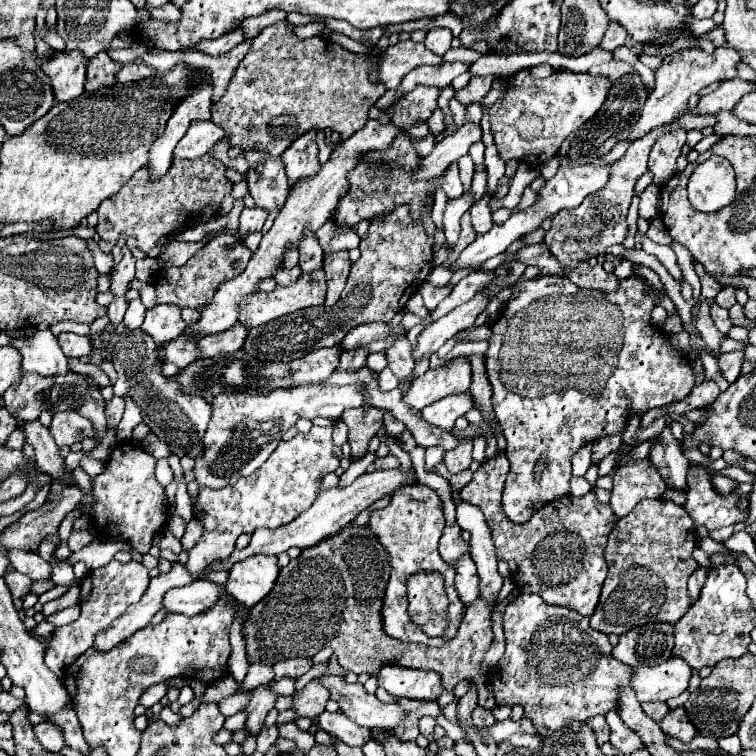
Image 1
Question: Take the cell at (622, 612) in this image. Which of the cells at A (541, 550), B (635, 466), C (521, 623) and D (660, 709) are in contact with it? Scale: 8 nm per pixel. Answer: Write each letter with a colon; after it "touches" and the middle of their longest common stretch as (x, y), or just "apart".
A: touches (607, 566)
B: touches (636, 505)
C: touches (595, 628)
D: apart

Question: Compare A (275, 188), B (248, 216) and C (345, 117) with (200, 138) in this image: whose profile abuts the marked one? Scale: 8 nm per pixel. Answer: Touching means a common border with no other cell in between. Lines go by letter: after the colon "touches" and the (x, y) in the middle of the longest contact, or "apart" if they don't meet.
A: apart
B: apart
C: touches (219, 126)

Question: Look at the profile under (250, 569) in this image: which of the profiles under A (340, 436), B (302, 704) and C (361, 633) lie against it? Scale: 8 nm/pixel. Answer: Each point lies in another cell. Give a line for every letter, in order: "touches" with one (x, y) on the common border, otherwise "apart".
A: apart
B: apart
C: touches (269, 592)

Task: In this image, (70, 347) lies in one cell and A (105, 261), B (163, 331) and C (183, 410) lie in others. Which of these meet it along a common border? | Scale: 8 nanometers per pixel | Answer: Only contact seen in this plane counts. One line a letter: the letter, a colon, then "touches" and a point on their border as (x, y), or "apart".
A: apart
B: apart
C: touches (91, 344)

